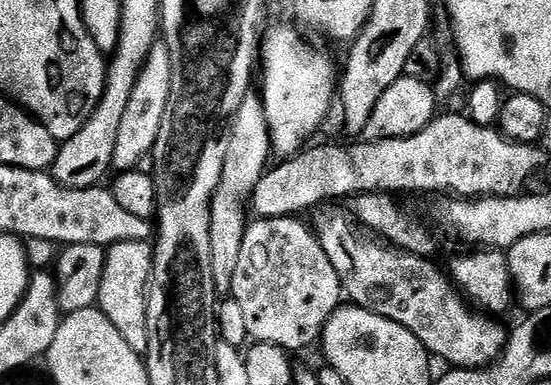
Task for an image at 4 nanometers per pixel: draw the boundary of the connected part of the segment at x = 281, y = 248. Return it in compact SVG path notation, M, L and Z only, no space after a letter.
M298 216L293 217L262 217L250 222L245 231L245 239L241 239L241 256L237 262L237 271L233 271L233 287L229 294L230 300L236 301L241 306L242 313L245 314L245 331L252 342L264 341L273 343L277 347L294 351L294 349L307 349L311 344L320 340L323 324L326 323L336 309L340 308L345 294L341 287L341 279L337 279L337 271L333 271L333 263L329 263L329 257L319 243L318 236L303 222Z

